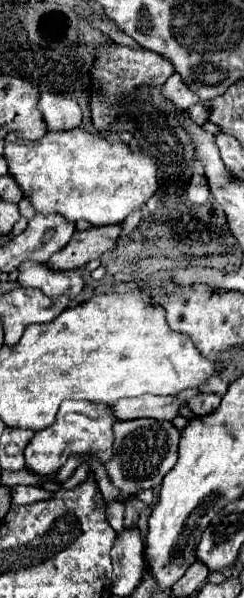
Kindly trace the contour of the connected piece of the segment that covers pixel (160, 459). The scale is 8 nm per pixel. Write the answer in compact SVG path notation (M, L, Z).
M127 420L117 422L113 426L115 432L115 454L111 462L105 464L111 482L123 492L123 496L133 496L135 492L155 488L161 484L163 476L175 466L177 462L177 446L179 446L179 430L171 422L163 420Z

